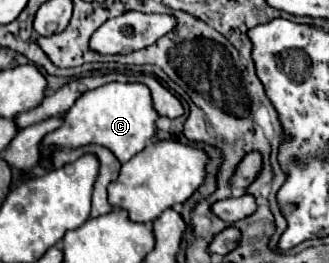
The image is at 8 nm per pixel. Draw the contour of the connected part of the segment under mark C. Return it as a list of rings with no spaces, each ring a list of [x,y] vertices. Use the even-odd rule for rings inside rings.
[[[107,83],[89,93],[83,93],[73,107],[63,115],[63,125],[45,135],[41,145],[45,147],[83,147],[83,145],[103,145],[121,163],[137,155],[147,141],[155,135],[157,111],[151,105],[151,93],[143,83]]]

